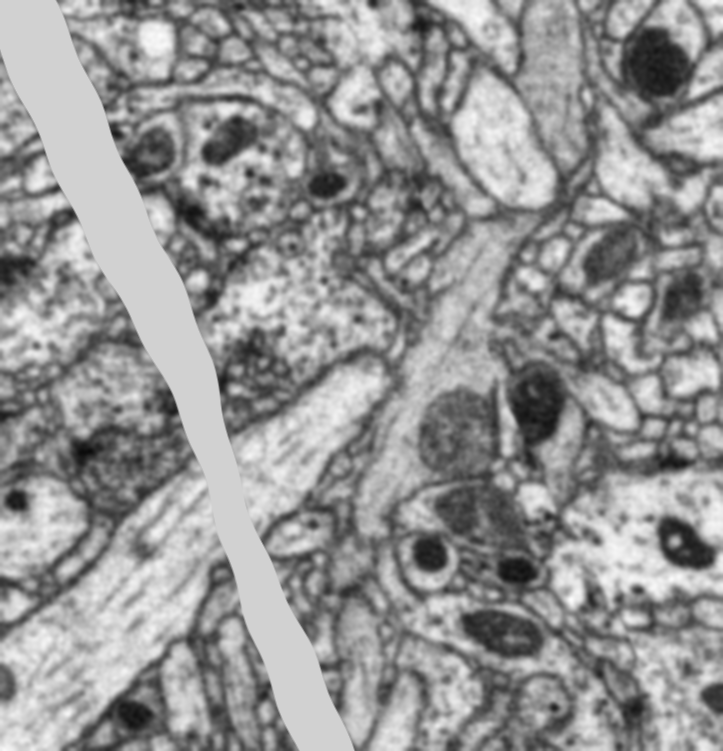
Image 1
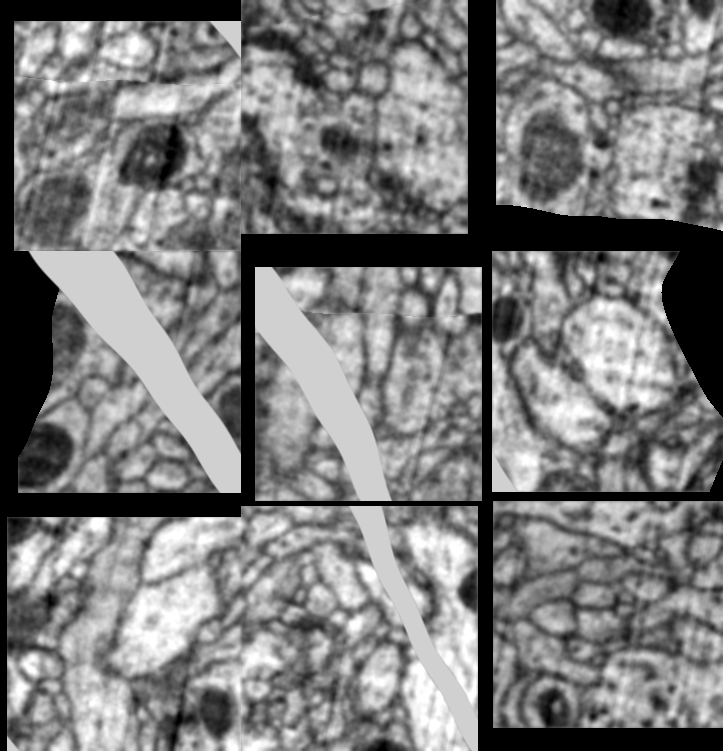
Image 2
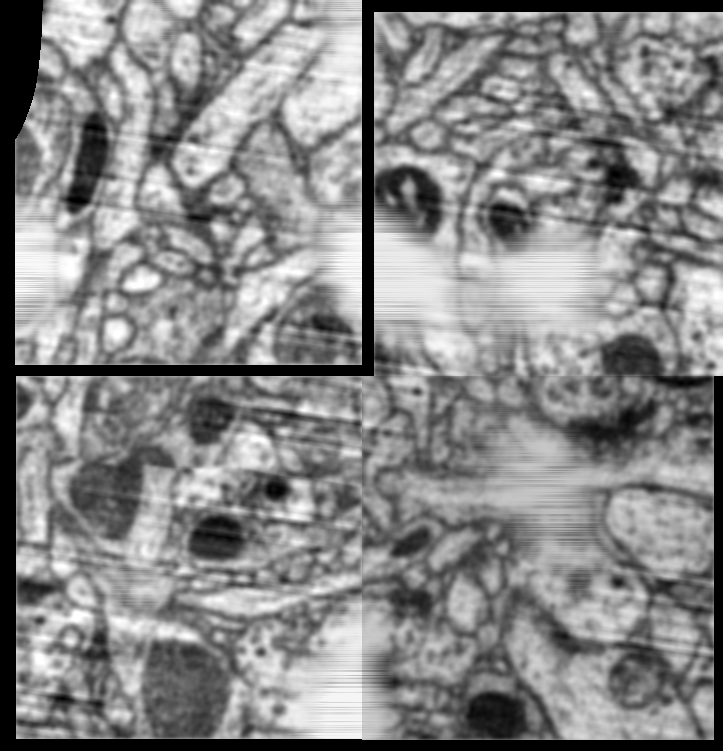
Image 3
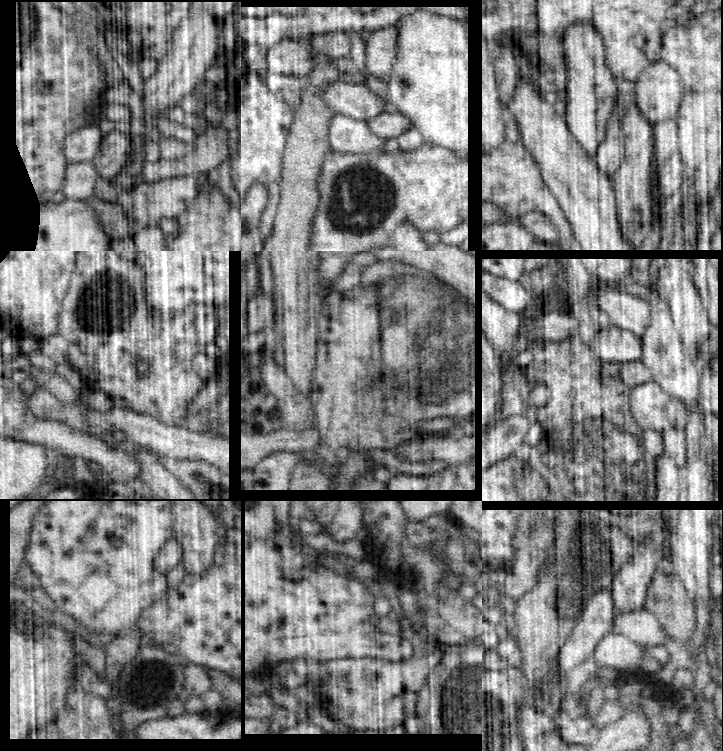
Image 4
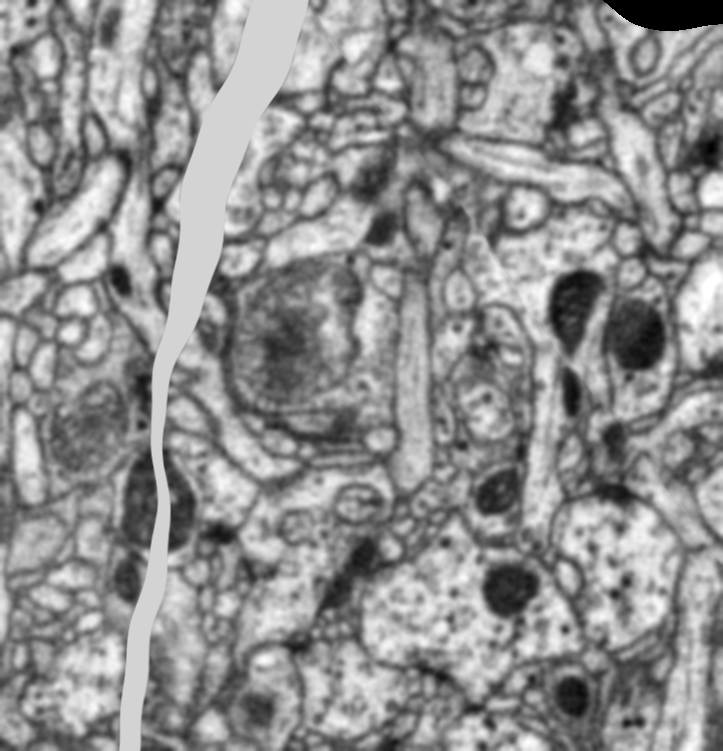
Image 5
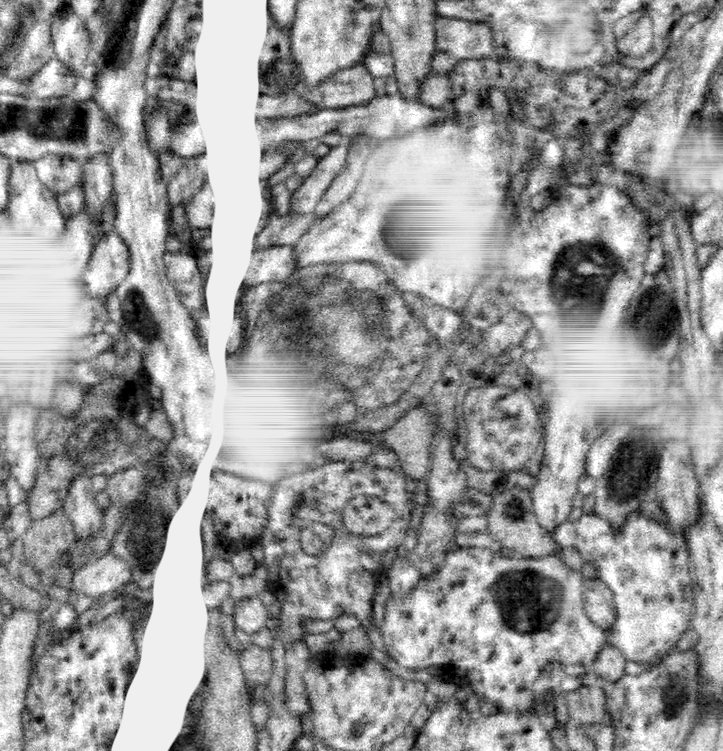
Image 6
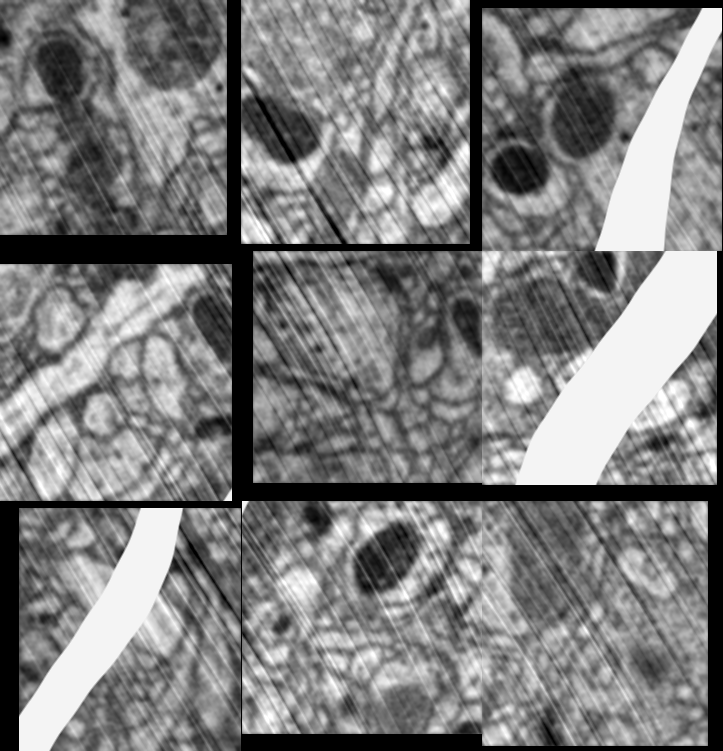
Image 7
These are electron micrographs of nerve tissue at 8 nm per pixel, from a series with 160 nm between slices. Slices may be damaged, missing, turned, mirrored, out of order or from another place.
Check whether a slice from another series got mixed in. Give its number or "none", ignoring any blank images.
7

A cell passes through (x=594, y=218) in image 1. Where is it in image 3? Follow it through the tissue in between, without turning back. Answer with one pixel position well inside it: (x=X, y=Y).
(x=222, y=193)

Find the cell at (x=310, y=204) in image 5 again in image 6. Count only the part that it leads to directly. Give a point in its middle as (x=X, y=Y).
(x=359, y=145)

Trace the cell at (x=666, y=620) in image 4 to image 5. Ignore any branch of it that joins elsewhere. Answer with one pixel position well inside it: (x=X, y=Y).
(x=35, y=542)

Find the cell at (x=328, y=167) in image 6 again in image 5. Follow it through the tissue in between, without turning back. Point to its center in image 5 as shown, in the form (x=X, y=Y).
(x=362, y=128)

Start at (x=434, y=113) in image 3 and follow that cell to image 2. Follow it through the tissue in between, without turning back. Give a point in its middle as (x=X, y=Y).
(x=595, y=624)

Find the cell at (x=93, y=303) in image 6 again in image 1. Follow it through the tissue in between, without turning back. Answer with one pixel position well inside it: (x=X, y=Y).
(x=634, y=300)

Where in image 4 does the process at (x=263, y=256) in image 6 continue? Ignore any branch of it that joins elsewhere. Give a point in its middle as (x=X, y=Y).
(x=510, y=294)

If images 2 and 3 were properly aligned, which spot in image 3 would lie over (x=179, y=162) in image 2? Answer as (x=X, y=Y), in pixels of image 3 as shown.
(x=243, y=411)

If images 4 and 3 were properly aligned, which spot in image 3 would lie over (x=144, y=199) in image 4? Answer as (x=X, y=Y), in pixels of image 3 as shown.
(x=650, y=252)

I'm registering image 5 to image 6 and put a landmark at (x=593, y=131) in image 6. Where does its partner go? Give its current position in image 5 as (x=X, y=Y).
(x=600, y=148)

